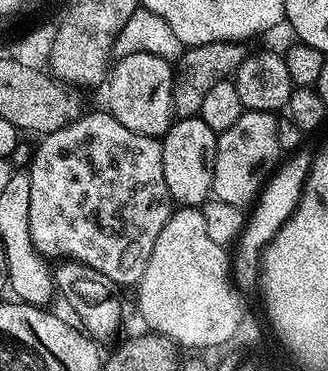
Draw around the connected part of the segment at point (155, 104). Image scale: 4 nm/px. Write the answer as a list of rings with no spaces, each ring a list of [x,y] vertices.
[[[135,53],[119,58],[111,66],[106,78],[107,112],[111,113],[114,119],[118,119],[122,127],[130,127],[130,131],[138,131],[138,135],[163,138],[174,120],[172,111],[173,72],[173,62],[158,59],[158,55]]]

